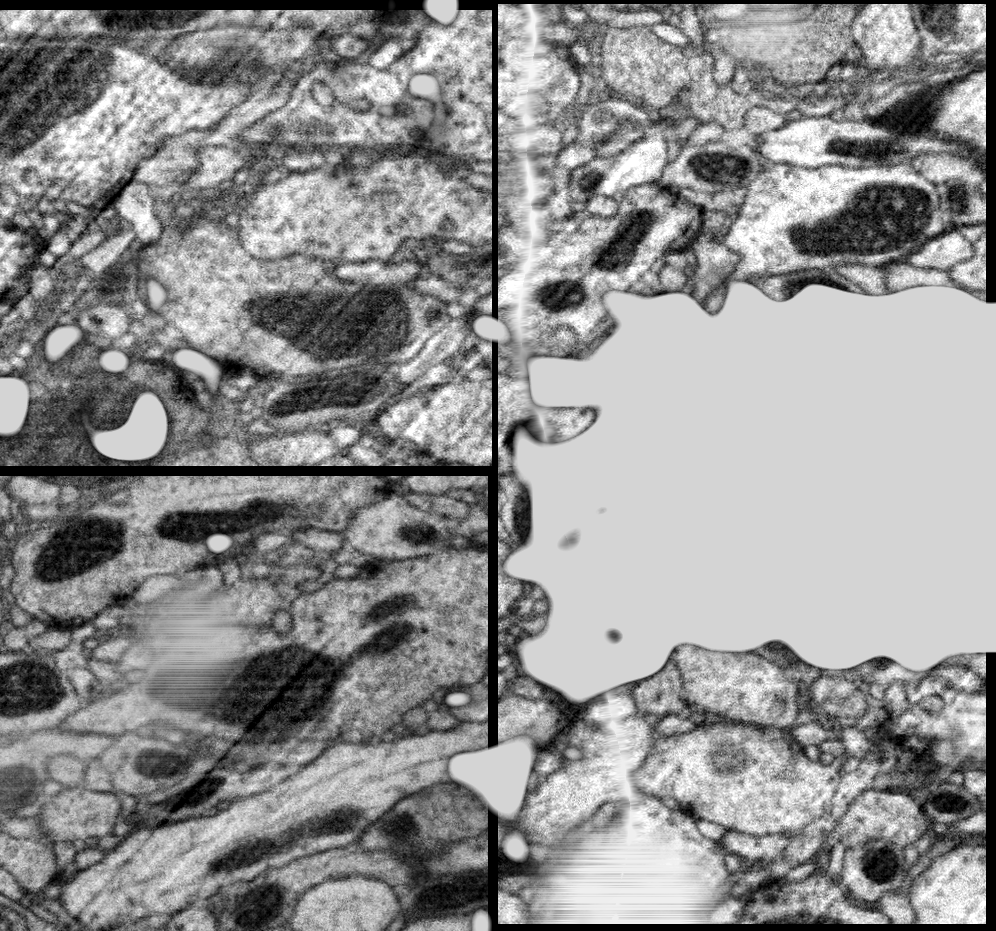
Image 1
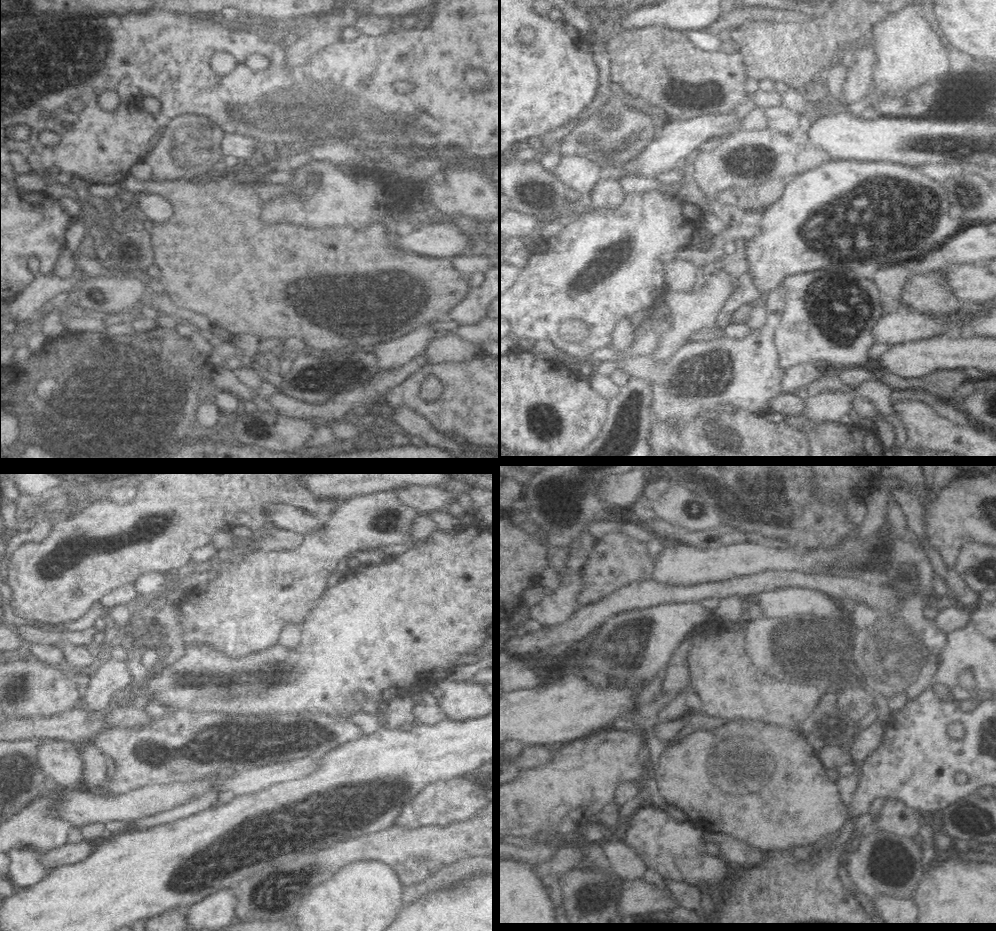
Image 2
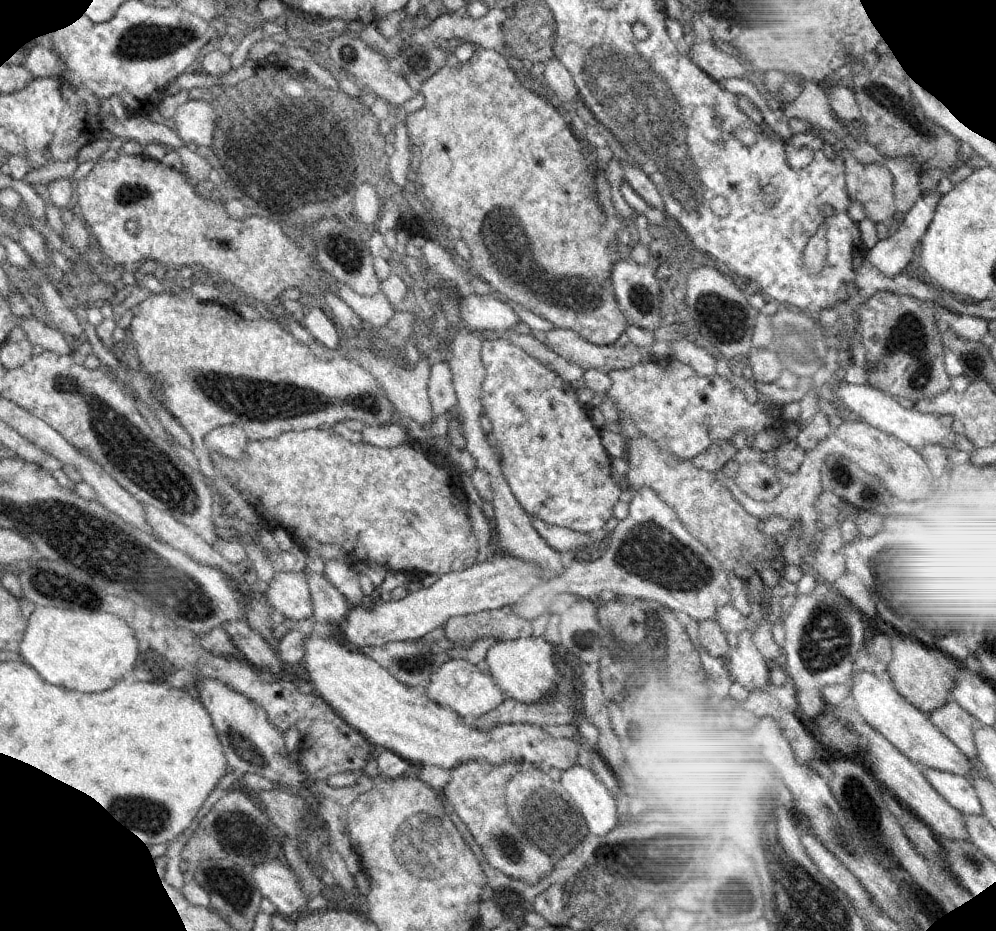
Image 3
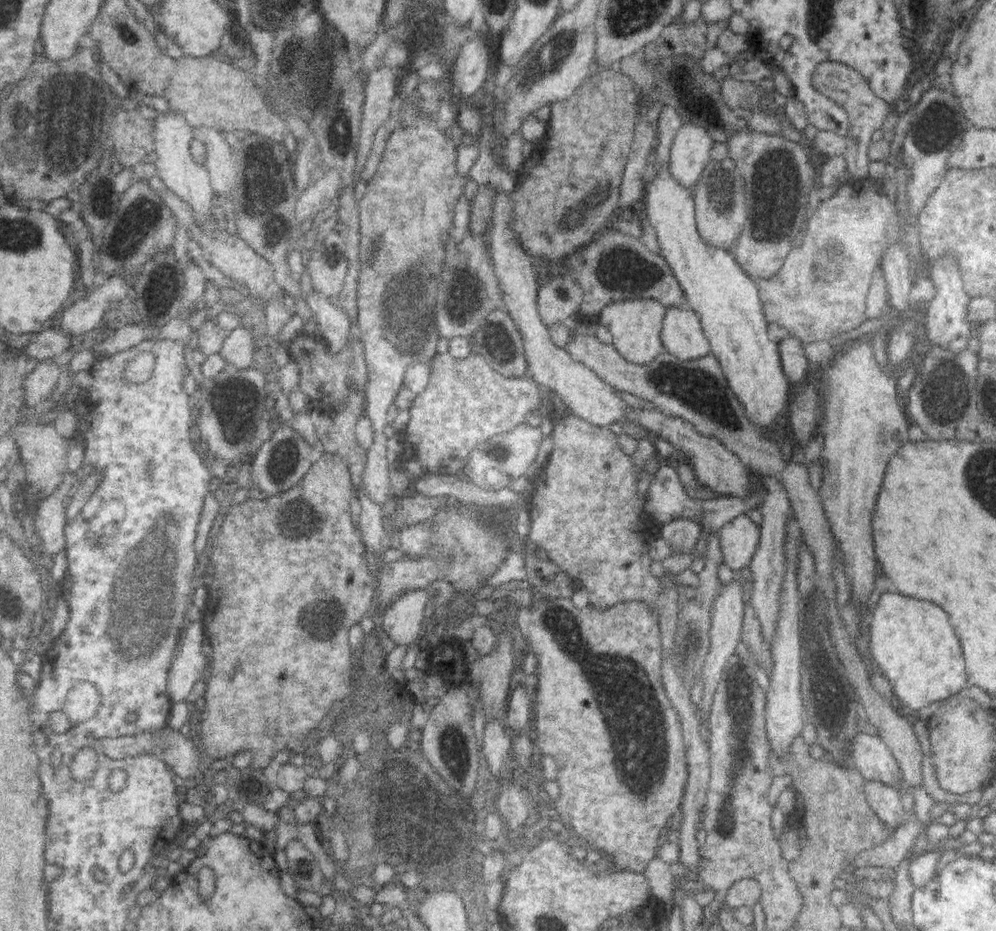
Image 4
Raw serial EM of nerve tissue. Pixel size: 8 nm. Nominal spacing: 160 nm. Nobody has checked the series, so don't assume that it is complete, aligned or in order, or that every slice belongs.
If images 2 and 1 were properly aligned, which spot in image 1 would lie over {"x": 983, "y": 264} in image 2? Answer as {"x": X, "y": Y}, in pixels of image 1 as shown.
{"x": 968, "y": 270}

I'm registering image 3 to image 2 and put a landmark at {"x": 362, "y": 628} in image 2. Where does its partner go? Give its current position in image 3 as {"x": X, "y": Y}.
{"x": 297, "y": 469}

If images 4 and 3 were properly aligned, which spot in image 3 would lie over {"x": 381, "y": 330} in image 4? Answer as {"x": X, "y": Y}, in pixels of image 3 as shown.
{"x": 677, "y": 471}

